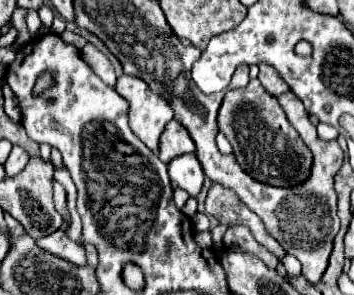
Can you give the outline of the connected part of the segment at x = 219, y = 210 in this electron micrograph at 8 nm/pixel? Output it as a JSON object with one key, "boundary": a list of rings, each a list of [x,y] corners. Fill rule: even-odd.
{"boundary":[[[212,182],[208,196],[206,196],[206,214],[214,216],[218,222],[232,226],[232,224],[242,224],[248,226],[254,234],[254,238],[266,246],[278,260],[282,260],[286,256],[284,248],[266,232],[264,222],[246,206],[242,204],[242,200],[234,194],[234,190],[224,188],[218,182]]]}

